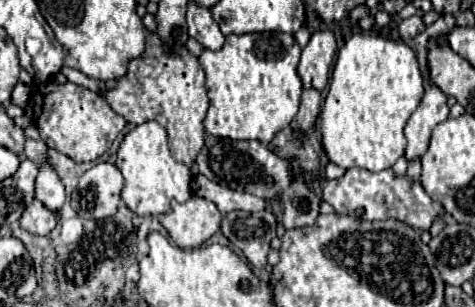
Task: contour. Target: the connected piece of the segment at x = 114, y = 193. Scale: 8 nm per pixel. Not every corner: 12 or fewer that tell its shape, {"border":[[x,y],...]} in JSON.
{"border":[[104,161],[72,193],[82,219],[112,217],[124,177]]}

